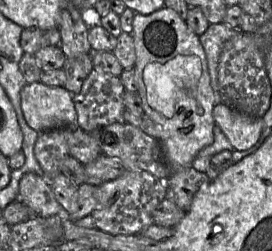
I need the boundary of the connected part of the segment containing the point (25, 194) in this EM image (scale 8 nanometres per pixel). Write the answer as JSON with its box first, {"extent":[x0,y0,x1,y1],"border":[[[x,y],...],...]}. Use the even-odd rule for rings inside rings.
{"extent":[17,172,69,219],"border":[[[33,172],[26,173],[20,181],[17,200],[25,204],[35,216],[42,218],[54,216],[59,216],[62,219],[69,218],[69,213],[58,203],[49,181],[43,175],[38,175]]]}

